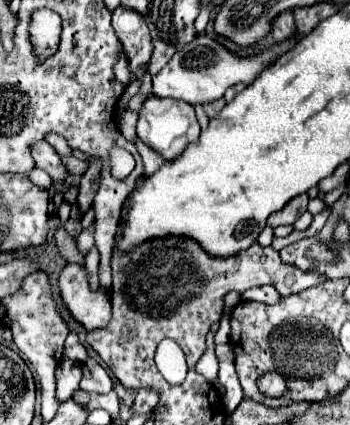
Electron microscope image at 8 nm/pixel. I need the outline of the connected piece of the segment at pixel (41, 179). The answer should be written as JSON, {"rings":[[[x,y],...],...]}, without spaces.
{"rings":[[[32,168],[32,170],[28,172],[28,178],[30,178],[36,186],[42,186],[42,188],[50,188],[50,186],[52,186],[52,178],[50,178],[44,170],[40,170],[40,168]]]}

